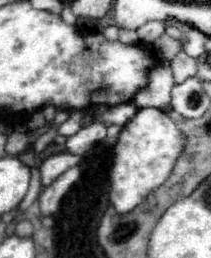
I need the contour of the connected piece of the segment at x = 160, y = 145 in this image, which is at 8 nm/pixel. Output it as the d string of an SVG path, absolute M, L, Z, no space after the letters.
M138 109L136 115L122 127L118 143L114 145L114 159L108 171L110 205L116 213L126 215L134 211L152 191L156 191L170 177L178 157L186 145L186 135L162 109Z

